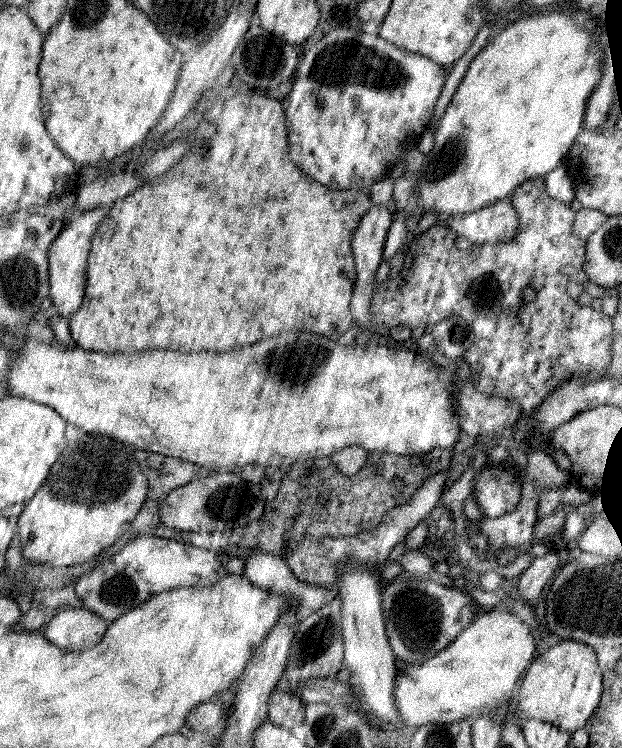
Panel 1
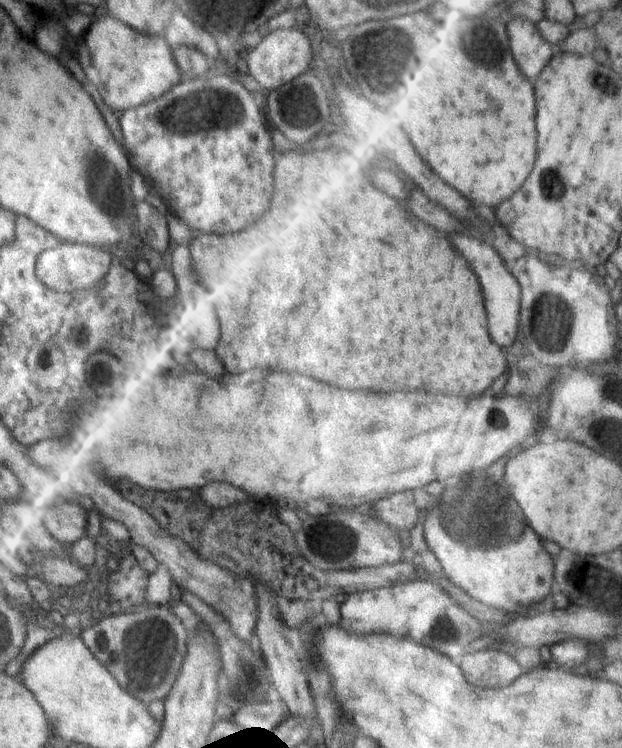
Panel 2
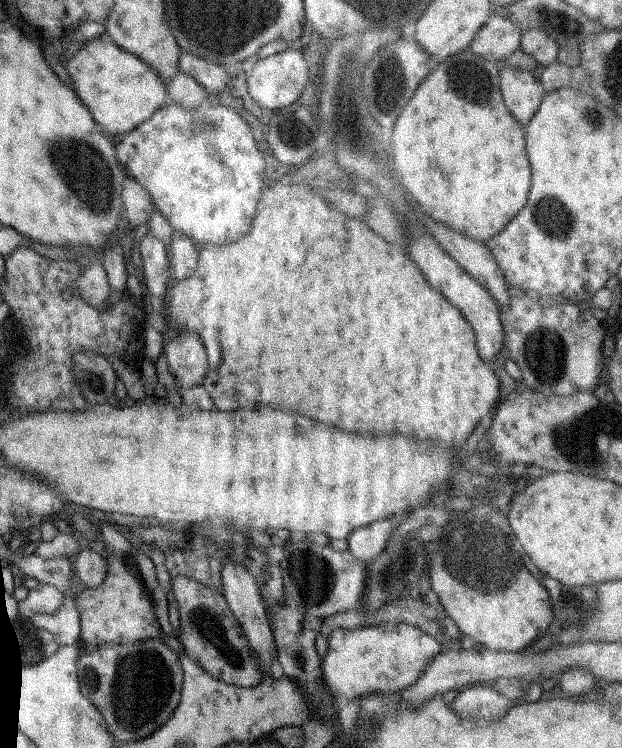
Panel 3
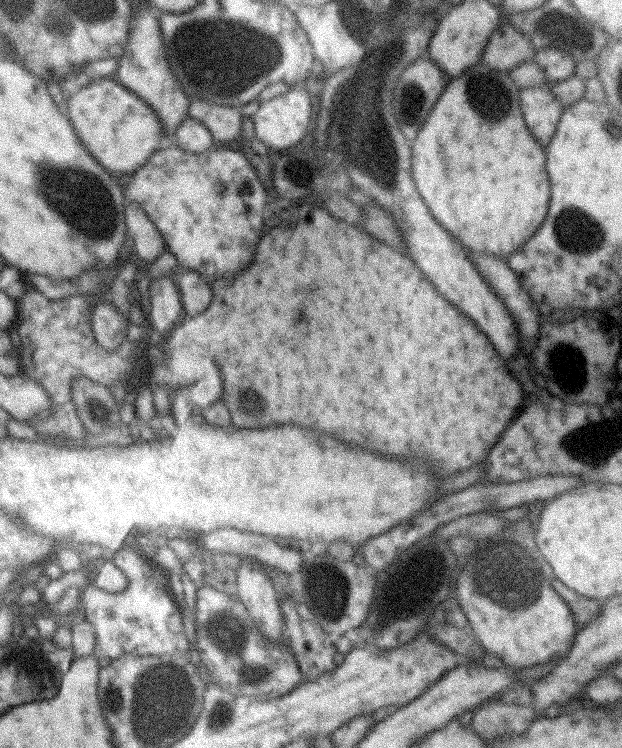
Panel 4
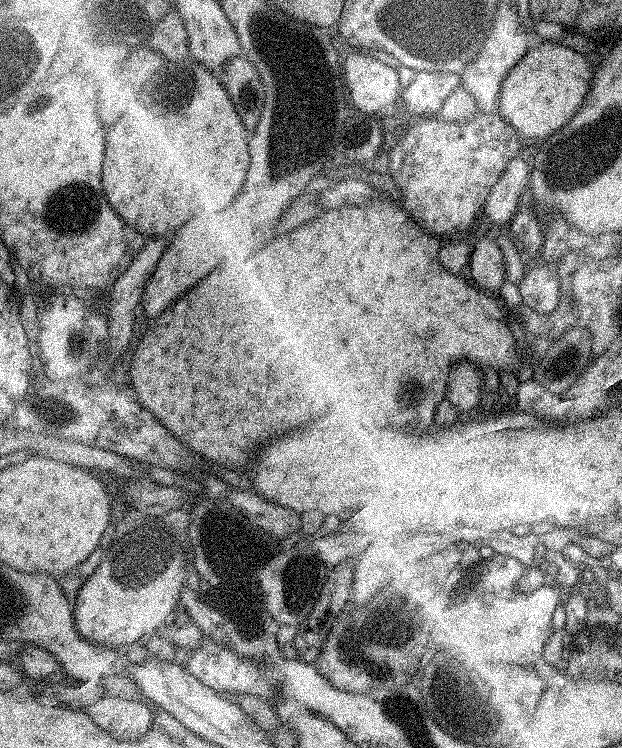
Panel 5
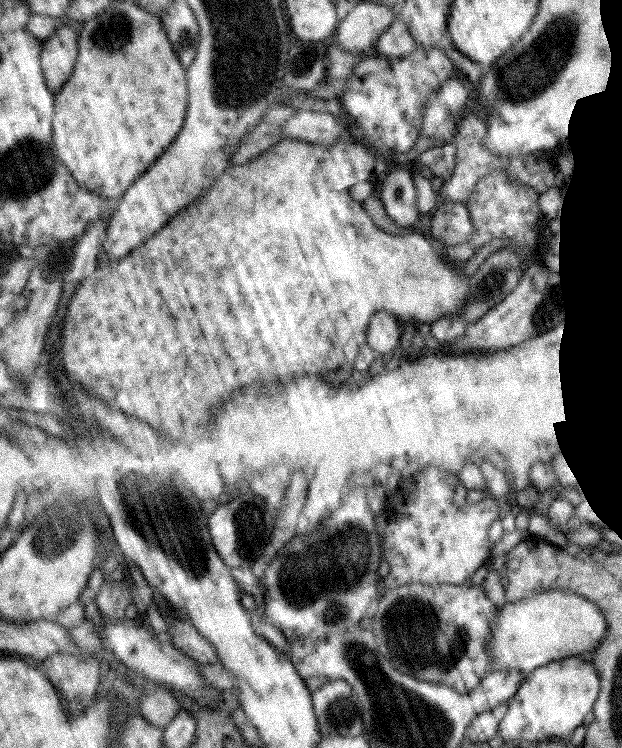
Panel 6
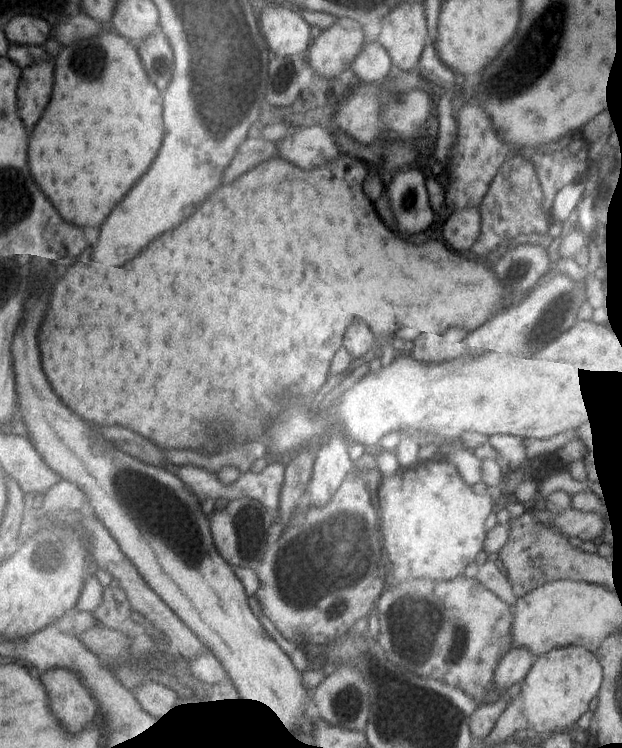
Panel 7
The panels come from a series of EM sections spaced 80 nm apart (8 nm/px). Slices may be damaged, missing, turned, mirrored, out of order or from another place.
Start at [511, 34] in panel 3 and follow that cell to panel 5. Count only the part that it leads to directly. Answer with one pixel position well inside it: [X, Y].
[167, 38]

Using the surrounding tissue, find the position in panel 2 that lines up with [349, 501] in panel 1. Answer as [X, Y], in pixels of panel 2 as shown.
[219, 533]

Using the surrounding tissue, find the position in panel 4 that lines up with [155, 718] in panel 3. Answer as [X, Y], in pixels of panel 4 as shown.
[176, 729]

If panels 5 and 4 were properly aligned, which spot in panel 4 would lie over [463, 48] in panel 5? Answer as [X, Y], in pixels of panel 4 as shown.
[187, 86]

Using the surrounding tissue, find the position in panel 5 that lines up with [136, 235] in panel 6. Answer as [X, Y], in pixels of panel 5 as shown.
[181, 283]

